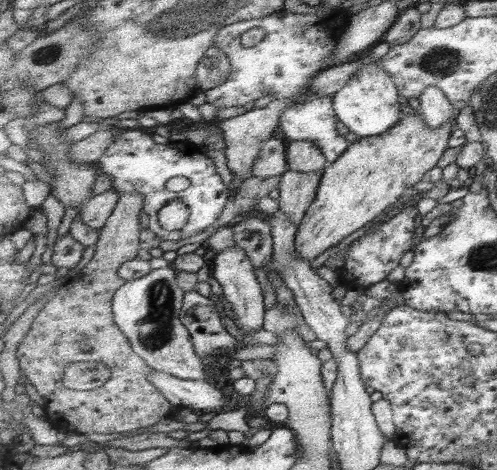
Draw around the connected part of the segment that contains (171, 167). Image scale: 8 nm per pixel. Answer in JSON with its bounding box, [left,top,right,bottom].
[96,127,231,241]

